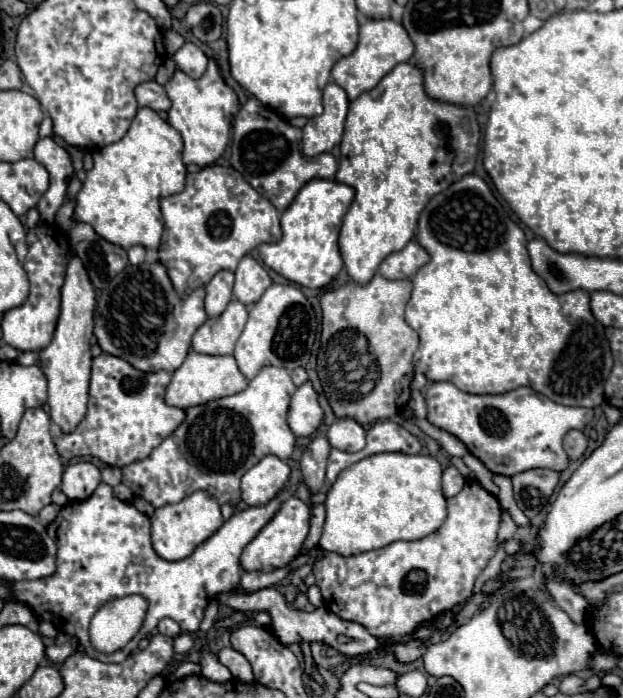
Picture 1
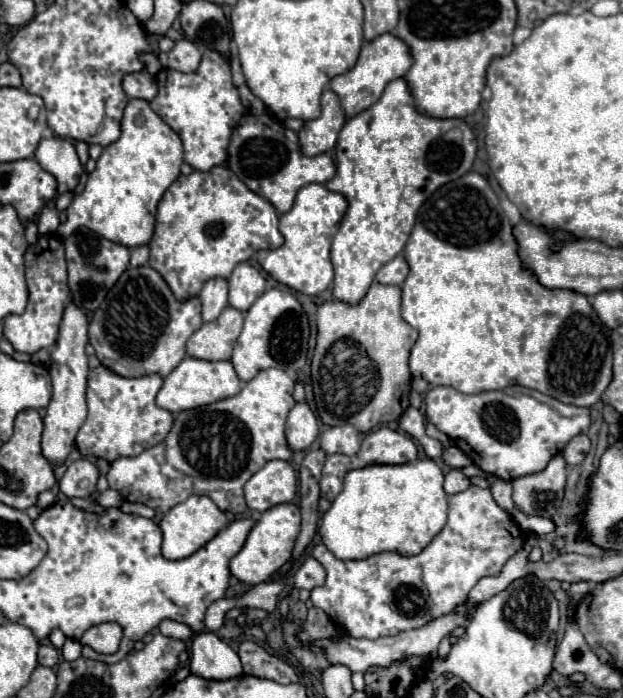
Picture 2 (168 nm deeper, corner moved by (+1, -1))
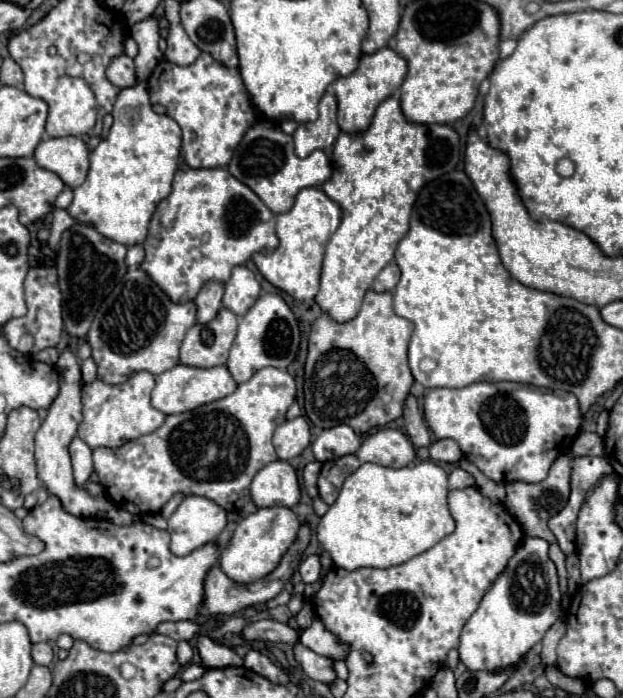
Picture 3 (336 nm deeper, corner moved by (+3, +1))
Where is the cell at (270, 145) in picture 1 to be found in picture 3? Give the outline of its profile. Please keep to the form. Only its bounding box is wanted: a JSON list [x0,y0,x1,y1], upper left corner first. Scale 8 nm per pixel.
[227,119,331,213]

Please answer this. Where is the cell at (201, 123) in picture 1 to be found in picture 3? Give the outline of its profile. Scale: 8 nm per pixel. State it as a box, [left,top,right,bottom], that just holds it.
[149,53,257,169]

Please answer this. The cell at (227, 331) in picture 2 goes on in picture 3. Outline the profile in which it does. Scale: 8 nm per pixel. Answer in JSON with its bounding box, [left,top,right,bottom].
[179,307,237,369]

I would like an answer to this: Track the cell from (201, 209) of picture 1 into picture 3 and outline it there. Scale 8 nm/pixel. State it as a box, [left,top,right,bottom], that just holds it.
[141,167,279,303]

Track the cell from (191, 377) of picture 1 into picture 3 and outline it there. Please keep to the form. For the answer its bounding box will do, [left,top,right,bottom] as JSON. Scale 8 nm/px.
[151,365,237,415]

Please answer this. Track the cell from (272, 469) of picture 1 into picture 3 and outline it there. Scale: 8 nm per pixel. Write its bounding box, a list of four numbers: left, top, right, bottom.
[251,461,301,507]

